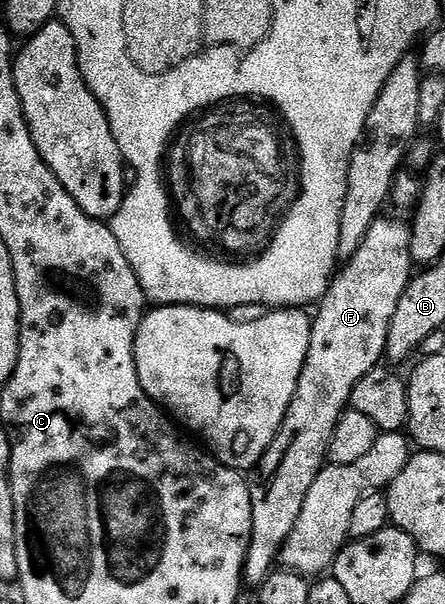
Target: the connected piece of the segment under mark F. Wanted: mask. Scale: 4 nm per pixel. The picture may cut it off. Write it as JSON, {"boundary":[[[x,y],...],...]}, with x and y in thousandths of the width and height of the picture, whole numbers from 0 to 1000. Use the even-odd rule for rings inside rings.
{"boundary":[[[870,358],[845,361],[840,371],[831,371],[831,384],[822,384],[822,397],[813,397],[813,404],[804,407],[804,417],[796,417],[796,424],[757,445],[739,465],[737,480],[708,508],[712,513],[701,526],[697,576],[688,583],[688,603],[679,603],[679,623],[670,623],[670,642],[661,649],[661,662],[652,662],[652,675],[607,742],[584,757],[557,801],[566,836],[566,879],[548,935],[548,960],[560,972],[566,969],[566,974],[582,974],[622,935],[652,881],[661,881],[661,868],[670,868],[688,815],[697,815],[697,801],[706,801],[706,795],[737,765],[742,722],[751,722],[760,695],[773,680],[784,677],[796,636],[804,636],[804,629],[813,629],[822,616],[856,604],[865,591],[876,530],[885,530],[885,510],[894,510],[903,483],[912,483],[917,469],[930,459],[930,435],[921,417],[924,396],[926,377],[910,363],[906,368],[899,361],[870,361]]]}

